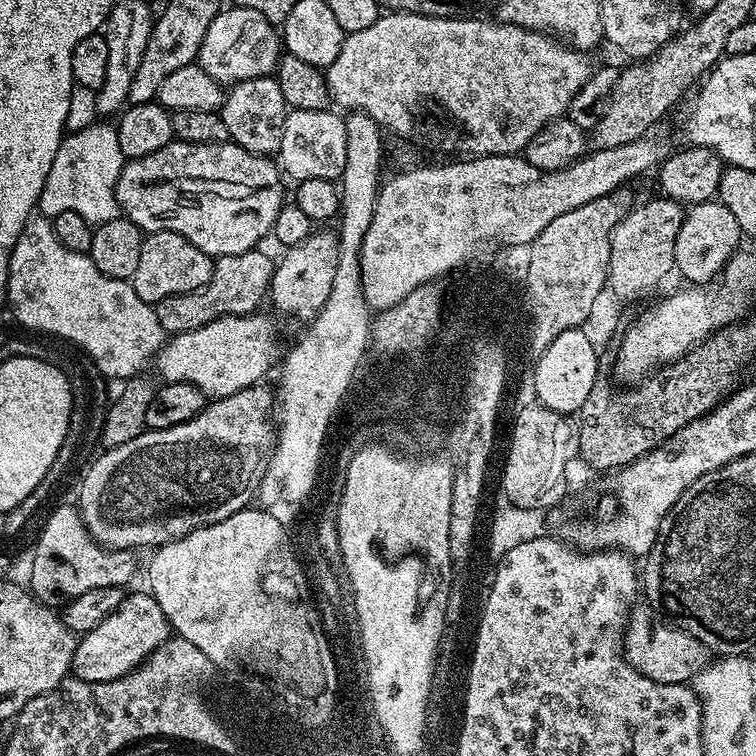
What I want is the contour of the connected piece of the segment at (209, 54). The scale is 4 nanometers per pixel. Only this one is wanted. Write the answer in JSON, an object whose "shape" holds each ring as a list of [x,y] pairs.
{"shape":[[[235,6],[229,7],[230,10],[221,10],[210,22],[210,30],[206,30],[206,38],[202,38],[198,63],[210,78],[214,78],[221,86],[231,86],[240,80],[249,80],[259,76],[270,76],[275,73],[276,63],[280,61],[282,55],[282,36],[278,31],[277,25],[272,24],[258,10],[246,10]]]}

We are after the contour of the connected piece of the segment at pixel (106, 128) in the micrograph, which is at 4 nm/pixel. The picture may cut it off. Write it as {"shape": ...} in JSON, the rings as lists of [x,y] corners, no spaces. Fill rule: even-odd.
{"shape":[[[95,122],[85,129],[69,131],[58,146],[58,154],[54,154],[50,174],[46,174],[46,186],[42,186],[38,205],[39,215],[51,218],[74,210],[74,214],[82,214],[82,218],[93,226],[117,219],[121,211],[116,200],[116,183],[125,163],[122,146],[118,146],[118,134],[111,123]]]}

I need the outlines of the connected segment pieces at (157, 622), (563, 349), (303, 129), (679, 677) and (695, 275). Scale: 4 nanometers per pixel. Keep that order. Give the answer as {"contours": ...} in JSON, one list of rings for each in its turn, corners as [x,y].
{"contours":[[[[129,591],[124,601],[94,630],[83,633],[76,641],[74,658],[70,669],[77,680],[86,682],[110,682],[114,678],[122,678],[138,665],[147,661],[158,646],[162,646],[170,638],[170,629],[166,614],[162,614],[162,606],[147,591]]],[[[583,327],[571,328],[558,334],[558,338],[554,338],[554,342],[550,342],[550,346],[546,346],[546,350],[539,353],[535,359],[536,369],[532,372],[535,399],[555,412],[579,413],[586,398],[590,398],[590,390],[594,390],[598,383],[596,371],[599,370],[601,362],[586,338]]],[[[332,110],[322,112],[289,111],[282,130],[282,146],[278,164],[285,173],[299,182],[306,178],[339,181],[346,166],[346,126],[344,116],[335,116]]],[[[640,602],[631,609],[628,617],[628,626],[624,629],[624,656],[643,676],[654,682],[663,684],[688,684],[701,672],[710,662],[710,653],[704,645],[698,642],[690,633],[667,619],[659,620],[653,605],[648,602]]],[[[719,199],[703,200],[700,204],[693,204],[687,209],[682,222],[682,230],[678,230],[678,242],[674,244],[675,271],[685,276],[689,285],[710,284],[728,265],[728,260],[738,251],[742,244],[742,233],[734,214],[726,210],[726,206]]]]}

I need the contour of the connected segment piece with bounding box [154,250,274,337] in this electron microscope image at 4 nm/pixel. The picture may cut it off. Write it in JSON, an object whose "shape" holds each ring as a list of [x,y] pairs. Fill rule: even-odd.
{"shape":[[[253,250],[246,254],[230,254],[219,257],[215,261],[212,277],[206,287],[198,292],[170,294],[170,298],[162,298],[162,302],[154,305],[158,314],[158,322],[162,322],[165,333],[169,337],[201,328],[219,316],[247,316],[255,313],[260,303],[265,303],[272,287],[271,260],[261,250]]]}

